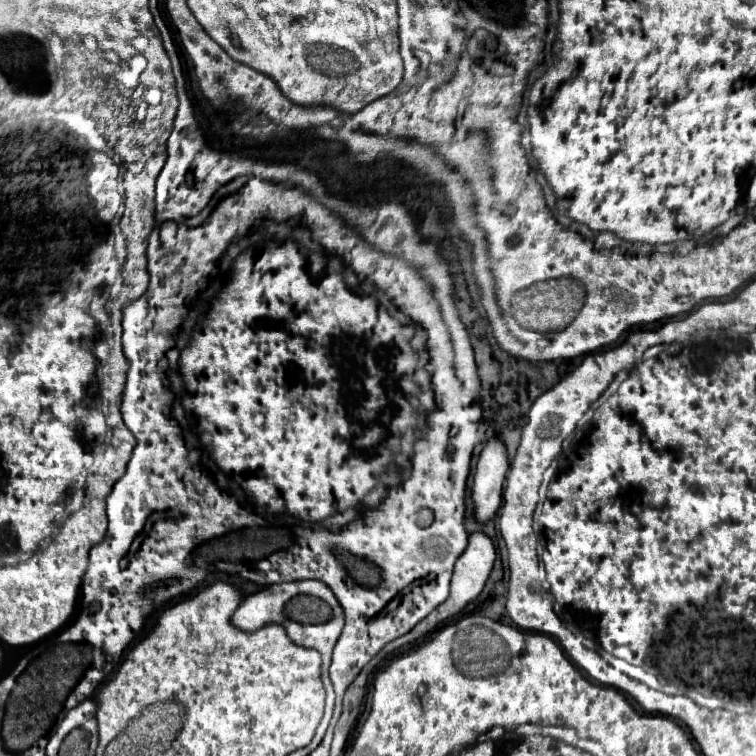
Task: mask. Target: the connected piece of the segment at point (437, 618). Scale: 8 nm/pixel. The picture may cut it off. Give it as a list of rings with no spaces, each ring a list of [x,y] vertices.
[[[476,532],[470,536],[468,540],[468,546],[466,550],[462,552],[462,556],[456,560],[456,566],[454,566],[454,576],[452,576],[452,584],[450,584],[450,596],[444,604],[440,604],[436,610],[432,610],[422,622],[418,622],[412,632],[414,632],[414,640],[426,636],[432,628],[436,628],[440,622],[452,618],[454,614],[458,614],[468,602],[472,602],[484,588],[488,576],[490,576],[490,570],[494,566],[494,560],[496,560],[496,550],[494,550],[494,544],[492,540],[484,534],[484,532]]]

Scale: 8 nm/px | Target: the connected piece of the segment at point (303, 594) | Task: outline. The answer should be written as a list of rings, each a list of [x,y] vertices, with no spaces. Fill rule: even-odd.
[[[296,580],[296,582],[274,584],[274,586],[268,586],[260,592],[256,592],[256,594],[250,594],[240,604],[240,608],[236,610],[232,620],[236,626],[240,626],[240,630],[246,630],[246,632],[254,632],[268,622],[278,622],[286,628],[286,632],[294,644],[314,648],[322,654],[322,682],[326,688],[326,712],[324,712],[324,718],[322,718],[322,722],[316,730],[316,736],[314,736],[314,742],[320,744],[320,740],[324,738],[326,728],[330,724],[332,708],[334,708],[334,690],[332,690],[332,682],[328,676],[328,668],[330,668],[330,660],[332,660],[332,648],[334,648],[336,640],[340,638],[340,632],[344,628],[344,610],[338,604],[334,592],[320,580]]]

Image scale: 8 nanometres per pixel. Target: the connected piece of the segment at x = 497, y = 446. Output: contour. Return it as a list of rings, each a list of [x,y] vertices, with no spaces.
[[[492,440],[480,454],[474,484],[472,484],[472,502],[474,502],[474,520],[486,524],[496,516],[496,510],[502,502],[504,476],[508,472],[506,448],[500,440]]]

